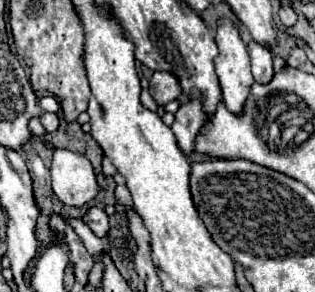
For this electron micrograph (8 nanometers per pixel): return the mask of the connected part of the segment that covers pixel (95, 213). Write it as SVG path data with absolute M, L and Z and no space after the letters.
M90 208L88 214L84 216L84 222L88 224L88 228L96 234L96 236L106 236L108 230L110 230L110 224L108 224L108 216L104 210L100 208Z

